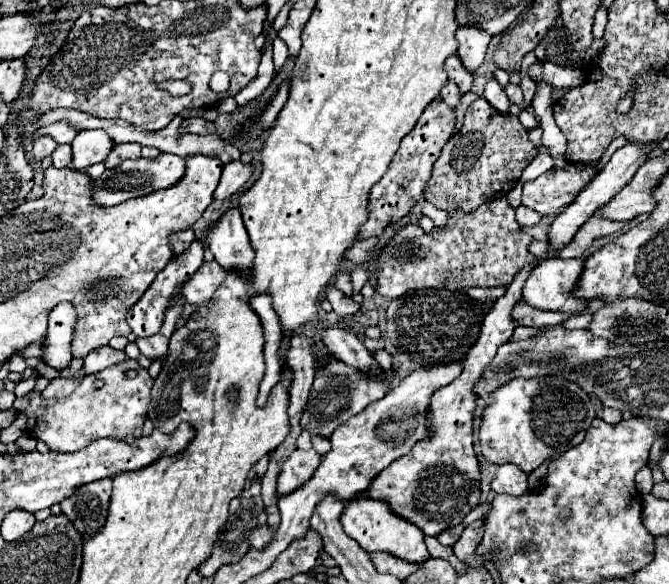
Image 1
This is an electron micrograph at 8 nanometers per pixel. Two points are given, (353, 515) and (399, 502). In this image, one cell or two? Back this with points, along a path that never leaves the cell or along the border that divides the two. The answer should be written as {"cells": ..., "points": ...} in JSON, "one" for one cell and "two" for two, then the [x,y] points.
{"cells":"two","points":[[363,494],[364,498],[378,499],[380,502],[387,503],[392,514],[406,519],[409,523],[412,523],[412,526],[419,527],[426,536]]}

